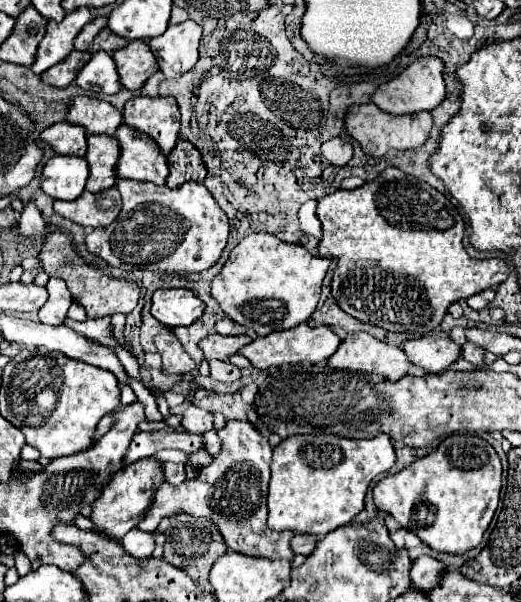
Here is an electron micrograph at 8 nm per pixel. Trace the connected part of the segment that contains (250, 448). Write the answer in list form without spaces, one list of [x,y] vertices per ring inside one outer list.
[[[226,421],[226,425],[218,431],[218,437],[222,447],[212,463],[198,469],[198,477],[186,479],[178,487],[172,487],[164,481],[158,487],[144,519],[138,523],[138,529],[154,533],[164,517],[188,513],[192,517],[206,517],[208,521],[212,521],[224,537],[228,549],[236,553],[262,559],[292,561],[294,553],[290,551],[290,539],[294,537],[294,532],[276,532],[266,525],[266,497],[272,457],[268,439],[252,423],[246,421]]]

